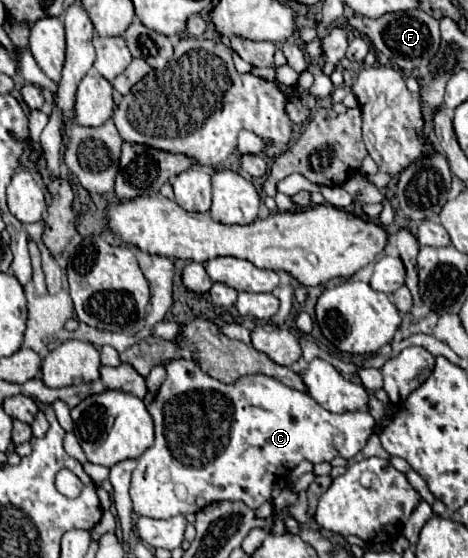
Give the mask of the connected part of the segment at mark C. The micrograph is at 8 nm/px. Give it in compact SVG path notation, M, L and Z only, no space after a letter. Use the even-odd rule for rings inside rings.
M176 358L166 366L166 380L160 386L148 412L154 420L156 440L150 450L138 458L138 466L132 474L130 498L134 512L148 518L166 520L178 514L190 514L202 510L202 506L214 500L244 500L248 506L258 508L270 500L272 484L290 474L302 460L312 464L330 462L336 456L352 458L364 446L368 436L374 432L374 418L368 412L332 414L324 410L314 398L270 376L246 376L236 384L222 384L210 378L196 360Z

